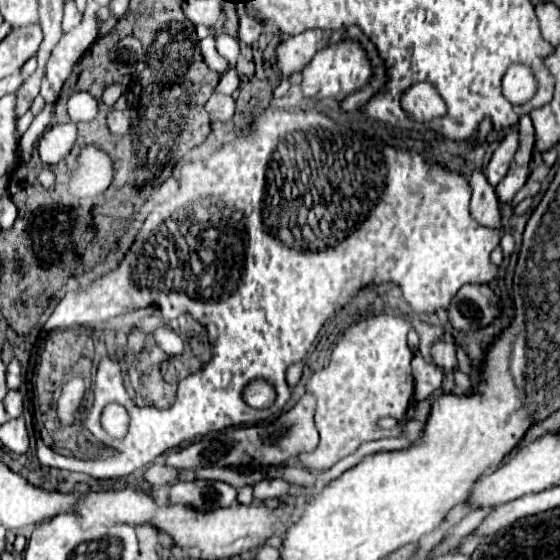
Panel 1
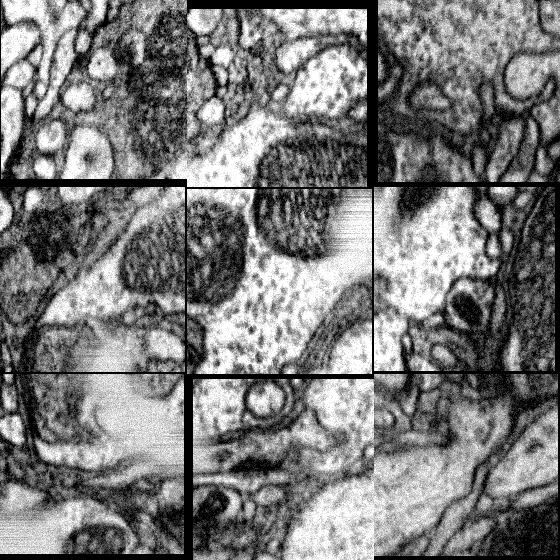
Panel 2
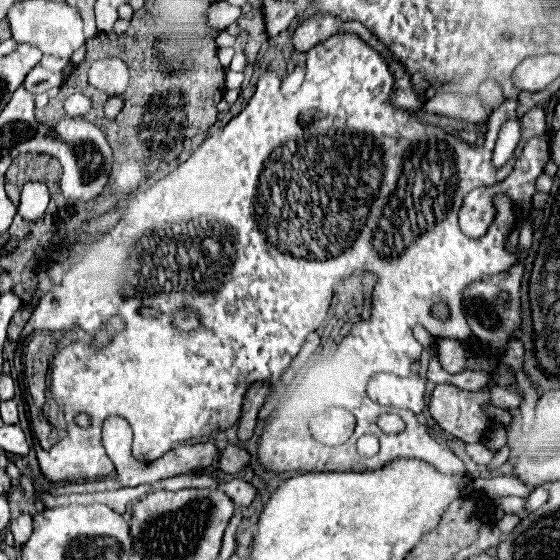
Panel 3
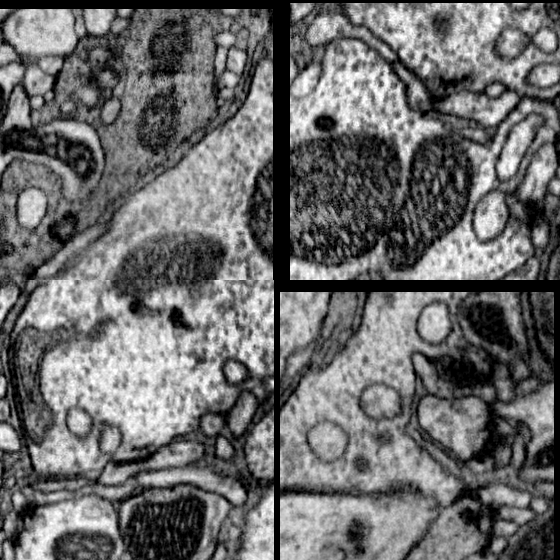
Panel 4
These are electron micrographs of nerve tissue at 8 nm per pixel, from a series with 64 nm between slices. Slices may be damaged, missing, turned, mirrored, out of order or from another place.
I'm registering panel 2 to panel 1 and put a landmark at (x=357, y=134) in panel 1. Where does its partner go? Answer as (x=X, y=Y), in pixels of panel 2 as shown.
(x=350, y=143)

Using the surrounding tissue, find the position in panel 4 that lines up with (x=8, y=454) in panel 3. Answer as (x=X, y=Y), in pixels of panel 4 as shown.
(x=2, y=451)

